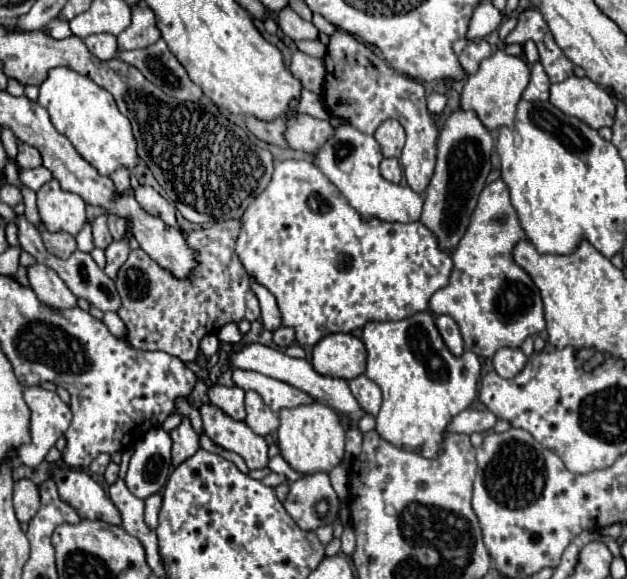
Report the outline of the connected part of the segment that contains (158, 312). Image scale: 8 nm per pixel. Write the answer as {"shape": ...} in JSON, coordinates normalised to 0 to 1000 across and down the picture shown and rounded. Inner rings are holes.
{"shape":[[[364,378],[332,396],[300,399],[293,406],[297,423],[313,437],[316,458],[297,482],[281,482],[226,430],[207,434],[207,444],[188,468],[185,496],[195,513],[188,544],[204,565],[204,589],[214,603],[255,603],[290,623],[309,623],[316,592],[329,575],[341,575],[360,558],[380,558],[383,551],[405,554],[415,547],[411,516],[399,499],[396,472],[373,430],[383,392],[386,385],[380,378]]]}

